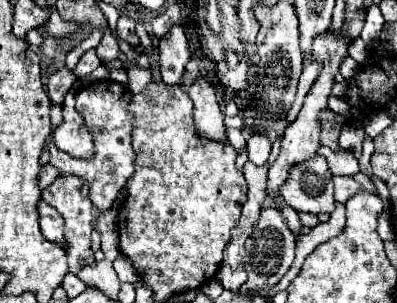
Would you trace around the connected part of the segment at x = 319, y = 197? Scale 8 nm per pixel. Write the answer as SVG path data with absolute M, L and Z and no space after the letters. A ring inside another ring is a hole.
M321 154L293 166L289 170L289 180L280 187L280 193L297 212L331 214L335 210L331 172Z

